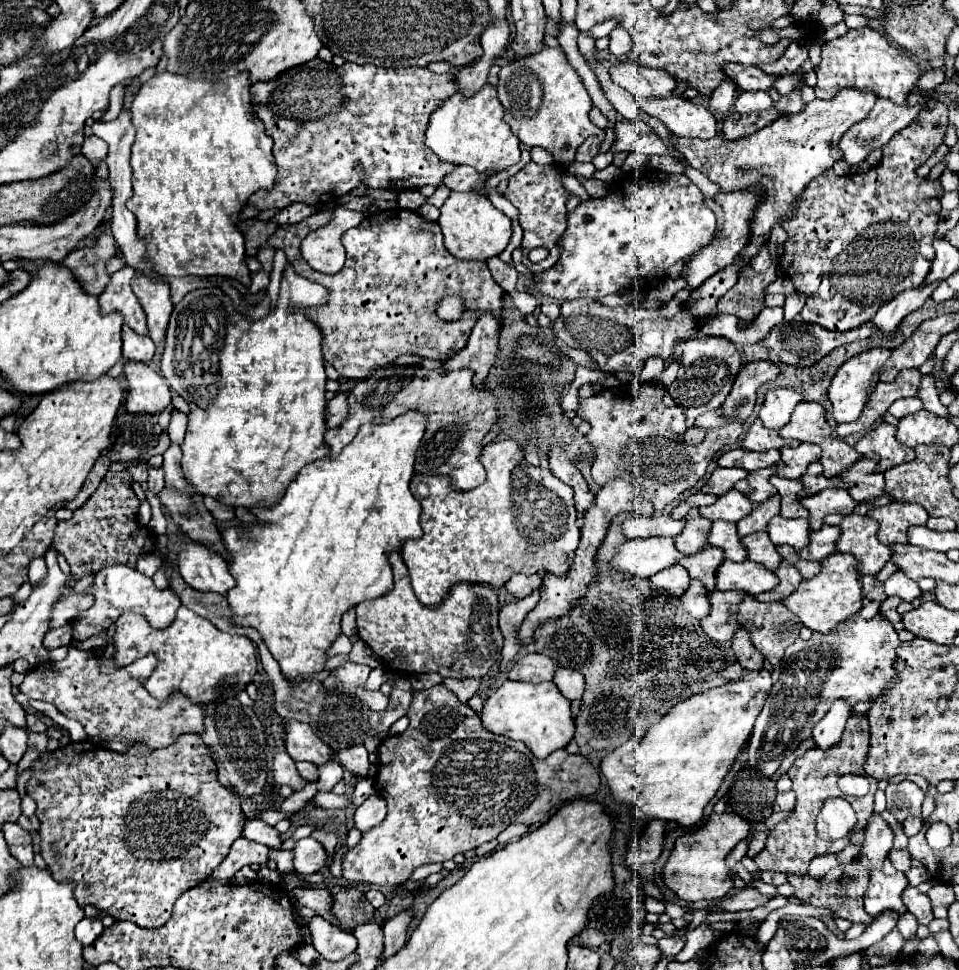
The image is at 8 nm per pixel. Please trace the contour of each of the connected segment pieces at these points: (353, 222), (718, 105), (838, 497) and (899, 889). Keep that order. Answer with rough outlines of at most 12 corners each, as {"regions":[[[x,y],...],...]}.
{"regions":[[[335,206],[331,222],[301,244],[309,266],[337,274],[345,264],[341,236],[363,212]],[[723,82],[709,96],[711,110],[725,114],[735,102],[733,82]],[[821,490],[801,498],[811,530],[827,514],[851,514],[857,502],[847,490]],[[889,858],[869,874],[865,910],[905,912],[901,894],[907,876]]]}

